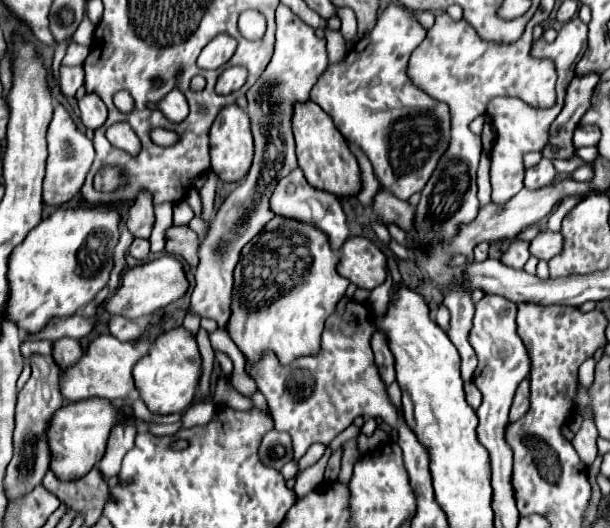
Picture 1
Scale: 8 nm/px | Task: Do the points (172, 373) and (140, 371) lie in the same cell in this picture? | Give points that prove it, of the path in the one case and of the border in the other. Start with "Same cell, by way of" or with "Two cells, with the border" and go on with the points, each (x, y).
Same cell, by way of (153, 368)

